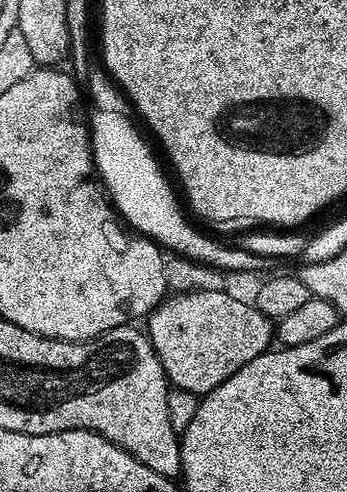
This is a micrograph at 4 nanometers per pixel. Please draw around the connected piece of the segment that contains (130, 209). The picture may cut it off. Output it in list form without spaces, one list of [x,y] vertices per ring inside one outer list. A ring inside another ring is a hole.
[[[94,68],[88,73],[86,87],[91,108],[88,125],[93,164],[113,207],[133,231],[175,255],[210,265],[228,274],[260,271],[266,274],[280,270],[279,257],[260,256],[242,249],[238,244],[228,246],[190,224],[184,214],[185,209],[182,206],[180,209],[178,204],[177,189],[174,186],[173,189],[168,182],[157,158],[126,112],[128,102],[119,85],[107,71]]]

